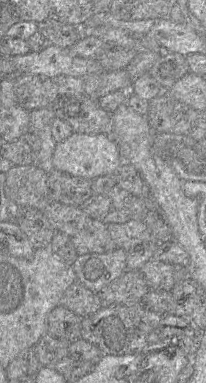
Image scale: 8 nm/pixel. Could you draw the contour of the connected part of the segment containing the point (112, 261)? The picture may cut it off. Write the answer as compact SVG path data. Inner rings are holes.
M121 248L108 253L79 255L72 263L76 281L97 293L127 270L126 257L127 251Z

